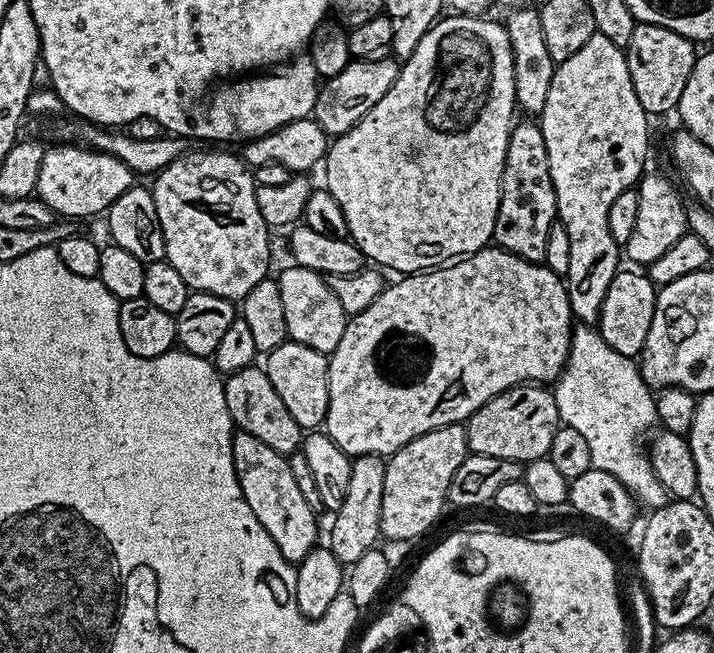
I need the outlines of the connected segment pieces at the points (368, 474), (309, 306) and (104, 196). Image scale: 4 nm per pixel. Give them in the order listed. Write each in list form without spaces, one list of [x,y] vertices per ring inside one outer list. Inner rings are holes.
[[[357,456],[352,461],[350,482],[346,485],[346,498],[334,514],[332,541],[330,547],[334,555],[345,566],[351,566],[366,554],[366,550],[377,547],[380,535],[380,515],[382,514],[382,482],[385,461],[379,456]]]
[[[288,266],[284,273],[279,273],[278,290],[282,290],[282,307],[286,314],[288,339],[302,346],[310,346],[310,350],[332,353],[338,342],[342,342],[342,334],[350,317],[342,310],[342,302],[338,302],[334,290],[330,290],[327,279],[309,268]]]
[[[83,146],[60,147],[64,148],[49,147],[44,153],[38,195],[40,199],[46,202],[46,206],[50,206],[53,212],[59,214],[61,217],[76,218],[72,216],[92,216],[95,212],[100,212],[100,214],[107,213],[109,206],[111,206],[126,189],[133,187],[133,172],[118,158],[107,156],[104,152],[98,152],[94,148],[86,148]]]

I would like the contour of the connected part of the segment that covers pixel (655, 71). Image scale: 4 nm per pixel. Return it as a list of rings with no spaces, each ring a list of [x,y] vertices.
[[[637,23],[634,34],[630,34],[626,55],[630,82],[634,82],[634,94],[638,94],[642,110],[656,117],[671,108],[672,111],[679,109],[682,90],[686,90],[690,70],[694,70],[697,45],[666,26]]]

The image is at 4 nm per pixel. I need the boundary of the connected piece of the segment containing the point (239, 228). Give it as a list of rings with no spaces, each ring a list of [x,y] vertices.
[[[188,150],[177,160],[170,162],[170,166],[166,166],[161,172],[155,173],[154,180],[156,180],[156,184],[151,185],[152,197],[154,198],[154,206],[158,210],[158,222],[162,226],[164,254],[168,264],[174,266],[174,270],[178,270],[178,274],[182,274],[182,278],[191,291],[218,294],[233,302],[243,301],[244,296],[250,294],[250,290],[254,290],[254,286],[258,286],[258,282],[262,282],[269,275],[268,262],[273,259],[270,229],[268,223],[262,218],[262,214],[258,214],[257,183],[253,179],[249,165],[245,164],[239,155],[231,156],[228,152],[192,152],[192,150]]]

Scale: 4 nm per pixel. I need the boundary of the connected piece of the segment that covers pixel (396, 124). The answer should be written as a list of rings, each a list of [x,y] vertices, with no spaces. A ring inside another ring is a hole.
[[[448,14],[437,20],[431,30],[424,35],[422,42],[418,42],[414,54],[410,54],[410,58],[400,64],[400,72],[396,75],[390,90],[386,90],[386,94],[382,94],[382,98],[378,98],[378,102],[370,106],[368,113],[353,128],[348,128],[329,143],[328,151],[322,161],[325,180],[323,183],[328,192],[334,194],[338,206],[342,206],[342,214],[346,214],[349,237],[359,246],[365,258],[381,269],[393,268],[394,271],[400,272],[396,274],[422,272],[443,265],[453,258],[469,256],[492,240],[500,201],[500,179],[506,162],[506,146],[510,142],[514,123],[512,111],[515,113],[518,105],[514,86],[514,54],[510,46],[508,29],[501,21],[499,24],[496,20],[488,19],[484,16]]]

